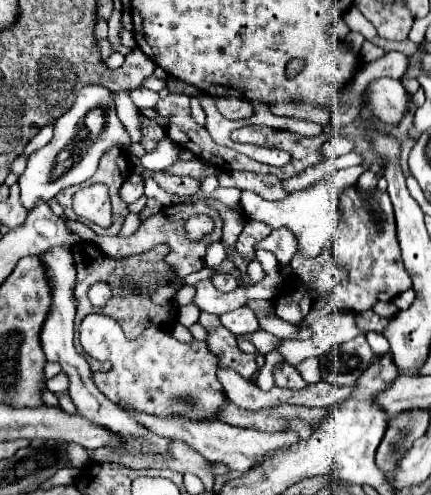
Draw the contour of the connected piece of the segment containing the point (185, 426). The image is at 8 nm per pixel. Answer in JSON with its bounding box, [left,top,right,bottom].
[119,405,299,473]

